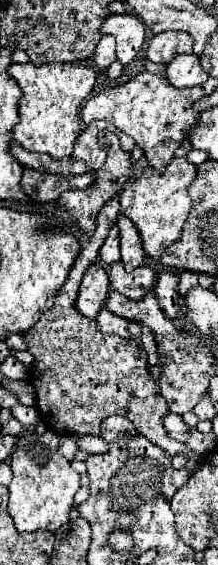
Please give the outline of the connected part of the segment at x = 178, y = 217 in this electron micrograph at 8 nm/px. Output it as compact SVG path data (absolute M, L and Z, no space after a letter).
M144 157L134 163L134 179L128 183L128 187L122 189L120 207L122 213L136 225L142 239L142 249L148 257L160 259L166 247L180 237L182 225L186 223L190 211L190 195L186 189L194 179L196 165L186 157L174 157L162 171L150 167Z

